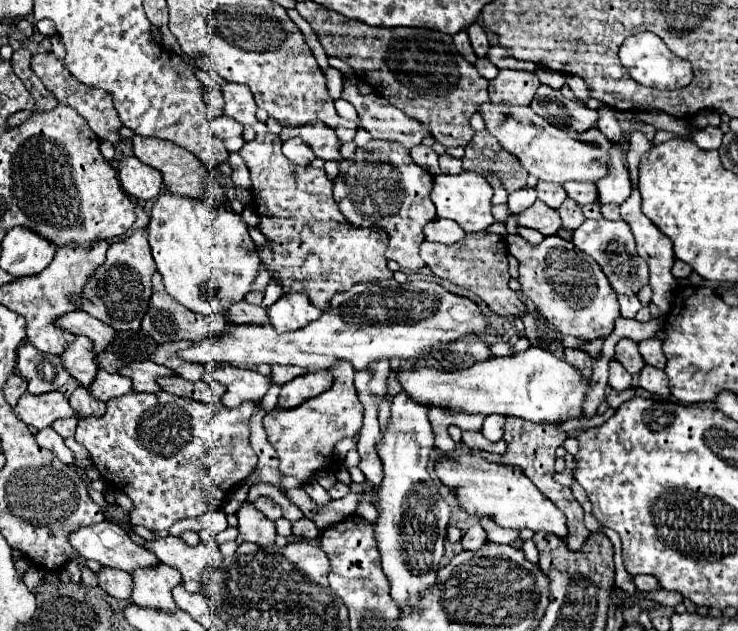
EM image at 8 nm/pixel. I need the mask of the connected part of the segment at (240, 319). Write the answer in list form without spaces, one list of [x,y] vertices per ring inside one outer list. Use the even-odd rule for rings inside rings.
[[[238,302],[228,308],[228,320],[236,324],[264,324],[268,322],[268,314],[262,306],[254,306],[248,302]]]

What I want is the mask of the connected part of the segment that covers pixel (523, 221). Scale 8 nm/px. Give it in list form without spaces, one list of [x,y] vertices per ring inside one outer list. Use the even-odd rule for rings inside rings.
[[[536,200],[530,208],[526,208],[520,214],[512,214],[514,220],[518,222],[518,226],[526,226],[526,228],[534,228],[538,232],[542,232],[544,236],[552,236],[558,232],[558,228],[562,226],[560,216],[556,210],[552,210],[550,206],[546,206],[542,200]]]

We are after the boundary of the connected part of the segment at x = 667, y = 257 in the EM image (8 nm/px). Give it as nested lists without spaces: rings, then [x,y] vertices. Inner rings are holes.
[[[632,188],[630,198],[620,206],[620,214],[622,214],[622,220],[630,226],[632,234],[634,234],[634,238],[636,238],[636,246],[638,246],[640,256],[646,260],[646,264],[648,264],[648,268],[650,268],[650,286],[652,289],[651,302],[658,306],[662,314],[667,315],[672,308],[673,300],[677,294],[674,289],[678,289],[676,278],[674,278],[672,272],[670,272],[670,270],[672,270],[672,264],[674,264],[672,242],[668,240],[668,236],[664,236],[664,234],[642,214],[642,210],[640,210],[640,192],[638,192],[638,188]]]

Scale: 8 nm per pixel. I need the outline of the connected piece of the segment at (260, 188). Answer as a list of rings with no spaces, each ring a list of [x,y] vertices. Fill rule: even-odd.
[[[226,82],[222,94],[226,102],[224,114],[256,130],[256,138],[242,146],[240,156],[250,170],[260,232],[272,242],[270,246],[258,248],[260,260],[274,272],[284,292],[304,292],[316,308],[326,310],[336,292],[344,292],[360,280],[392,278],[384,256],[388,250],[388,234],[380,228],[352,228],[344,220],[332,196],[334,184],[326,172],[314,166],[292,164],[282,154],[282,140],[266,132],[266,124],[256,118],[256,102],[248,86]]]

